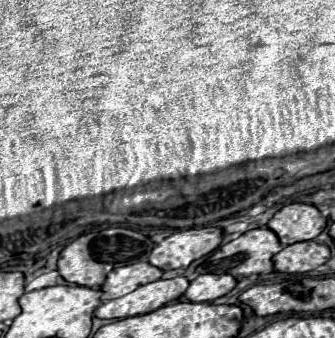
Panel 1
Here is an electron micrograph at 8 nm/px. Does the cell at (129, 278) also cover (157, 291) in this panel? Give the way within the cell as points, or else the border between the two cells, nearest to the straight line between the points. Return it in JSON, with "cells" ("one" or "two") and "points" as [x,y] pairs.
{"cells":"two","points":[[103,301],[123,297],[123,295],[135,291],[141,285],[146,285],[162,278]]}

